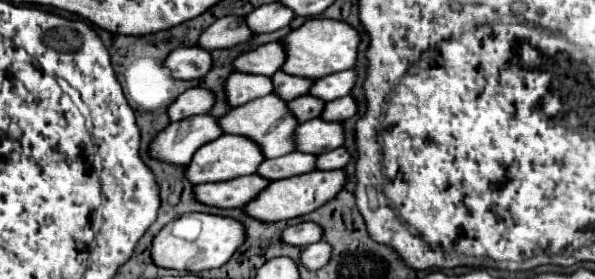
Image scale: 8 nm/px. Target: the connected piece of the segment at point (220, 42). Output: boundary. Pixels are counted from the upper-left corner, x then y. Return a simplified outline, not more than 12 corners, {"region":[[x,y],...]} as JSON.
{"region":[[241,16],[215,20],[199,38],[205,50],[233,48],[255,34]]}

